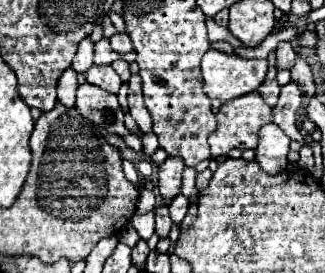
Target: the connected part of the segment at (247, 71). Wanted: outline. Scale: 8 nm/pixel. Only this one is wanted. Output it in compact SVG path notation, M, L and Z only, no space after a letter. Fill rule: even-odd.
M210 48L202 58L204 92L210 98L228 102L254 92L268 70L268 60L248 60L238 54L226 54Z

